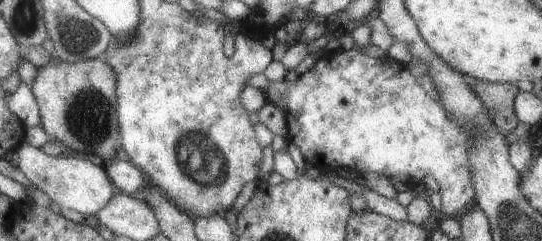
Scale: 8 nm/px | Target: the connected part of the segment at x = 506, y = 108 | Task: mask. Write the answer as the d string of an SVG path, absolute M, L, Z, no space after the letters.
M464 76L470 88L476 93L486 109L486 114L493 121L498 132L504 137L513 130L519 120L512 108L514 97L519 87L515 83L489 83Z

